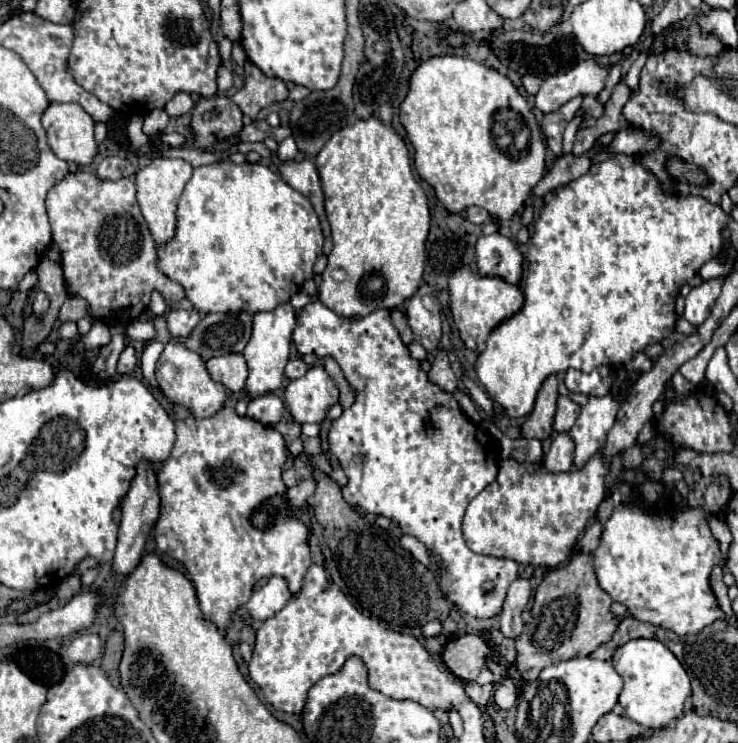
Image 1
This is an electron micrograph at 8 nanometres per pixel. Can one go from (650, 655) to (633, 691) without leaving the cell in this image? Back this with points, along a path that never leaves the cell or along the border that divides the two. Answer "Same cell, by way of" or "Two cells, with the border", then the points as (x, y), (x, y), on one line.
Same cell, by way of (636, 661), (640, 684)

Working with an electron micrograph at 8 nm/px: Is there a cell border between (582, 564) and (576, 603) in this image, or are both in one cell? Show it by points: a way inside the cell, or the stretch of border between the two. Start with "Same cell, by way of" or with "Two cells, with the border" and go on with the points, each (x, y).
Same cell, by way of (570, 595)

